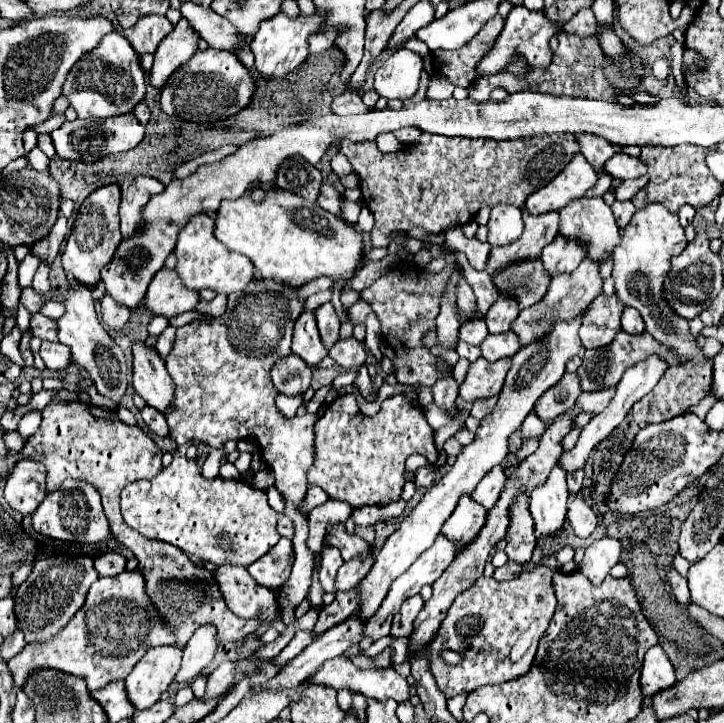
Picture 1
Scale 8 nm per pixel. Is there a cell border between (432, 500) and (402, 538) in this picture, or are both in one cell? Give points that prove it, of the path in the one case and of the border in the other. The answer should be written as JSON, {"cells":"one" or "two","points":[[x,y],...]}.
{"cells":"one","points":[[418,521]]}

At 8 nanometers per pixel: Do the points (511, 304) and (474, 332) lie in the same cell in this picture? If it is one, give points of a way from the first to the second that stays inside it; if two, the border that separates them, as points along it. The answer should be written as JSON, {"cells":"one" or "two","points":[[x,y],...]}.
{"cells":"two","points":[[483,319],[486,323],[488,334]]}

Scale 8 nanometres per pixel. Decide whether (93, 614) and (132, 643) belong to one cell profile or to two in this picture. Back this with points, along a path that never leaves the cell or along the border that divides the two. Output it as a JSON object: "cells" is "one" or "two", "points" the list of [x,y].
{"cells":"one","points":[[112,627]]}

